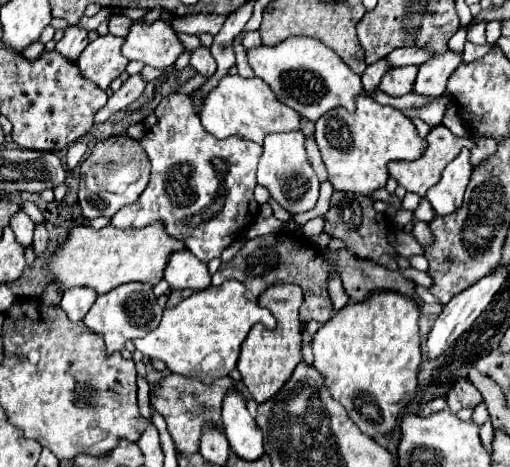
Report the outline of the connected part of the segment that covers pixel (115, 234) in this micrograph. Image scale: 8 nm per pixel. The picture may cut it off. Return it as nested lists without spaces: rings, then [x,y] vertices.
[[[154,223],[144,229],[116,229],[110,225],[98,231],[90,225],[82,225],[76,227],[68,235],[66,243],[60,245],[56,255],[52,255],[48,271],[54,275],[54,281],[66,289],[86,285],[92,287],[98,295],[104,295],[106,291],[132,281],[150,285],[160,283],[170,255],[182,249],[186,249],[184,241],[170,237],[164,229],[164,223]]]

